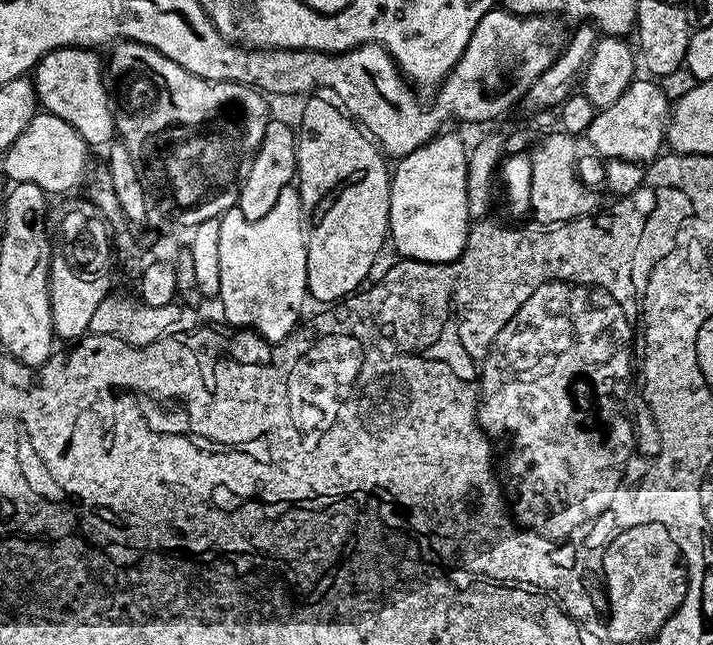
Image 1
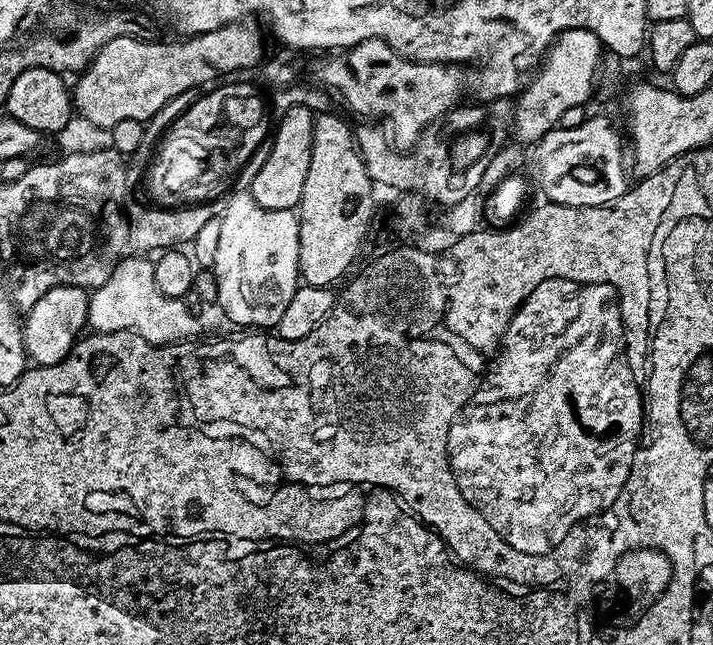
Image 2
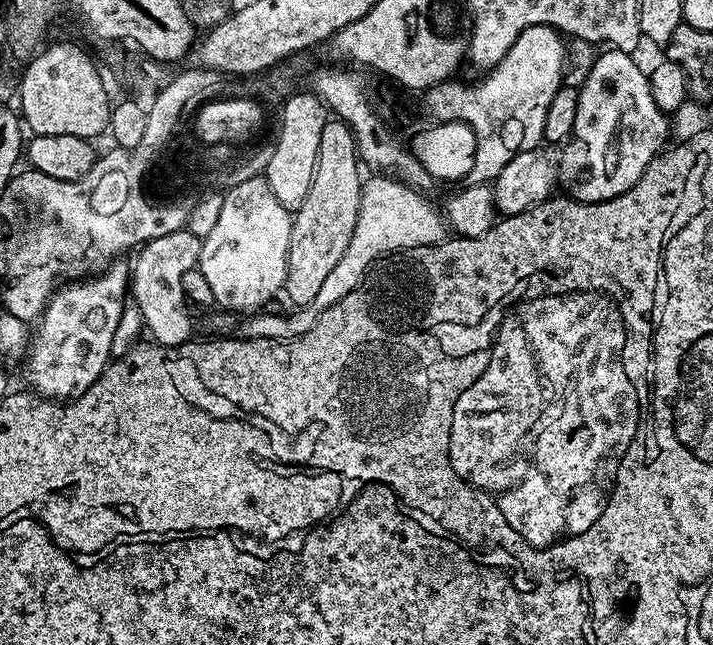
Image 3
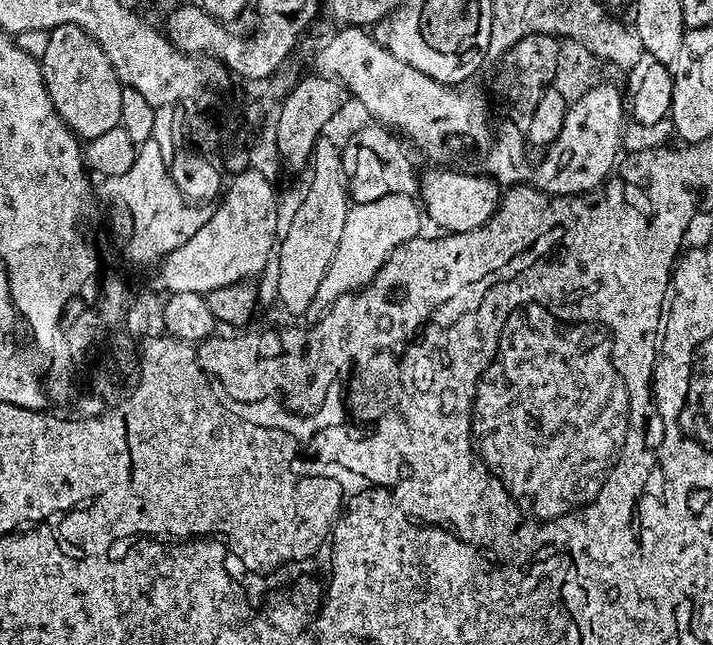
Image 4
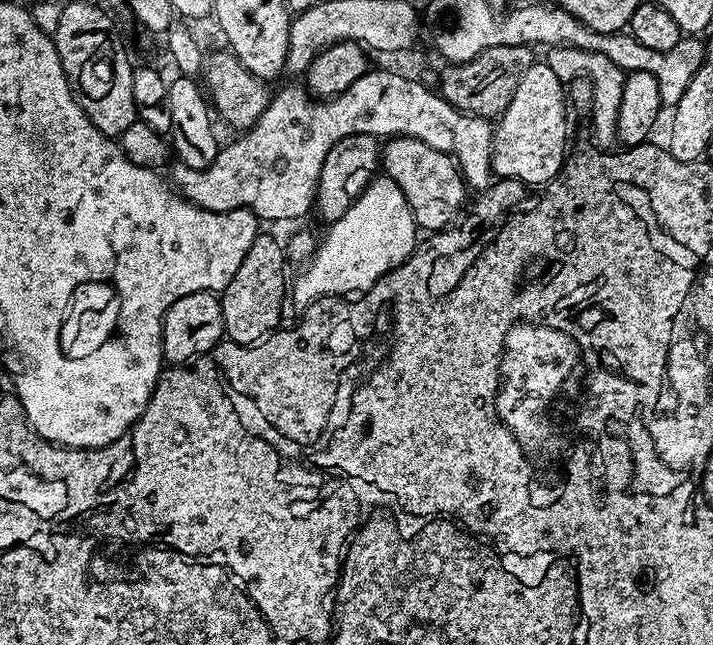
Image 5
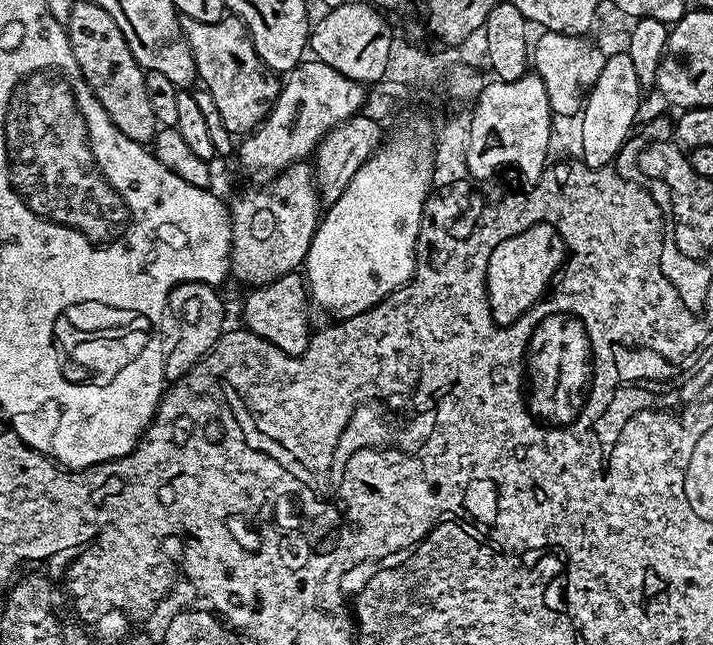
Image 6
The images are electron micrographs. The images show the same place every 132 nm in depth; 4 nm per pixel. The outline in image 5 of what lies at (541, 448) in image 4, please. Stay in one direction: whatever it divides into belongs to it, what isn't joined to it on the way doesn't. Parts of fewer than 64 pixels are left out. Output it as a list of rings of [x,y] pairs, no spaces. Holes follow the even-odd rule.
[[[539,322],[513,323],[504,344],[512,344],[512,352],[502,358],[504,364],[504,392],[496,392],[496,408],[504,412],[504,420],[532,444],[540,444],[548,436],[544,428],[544,404],[552,400],[556,388],[566,386],[582,364],[582,353],[575,340],[564,332],[548,328]]]

